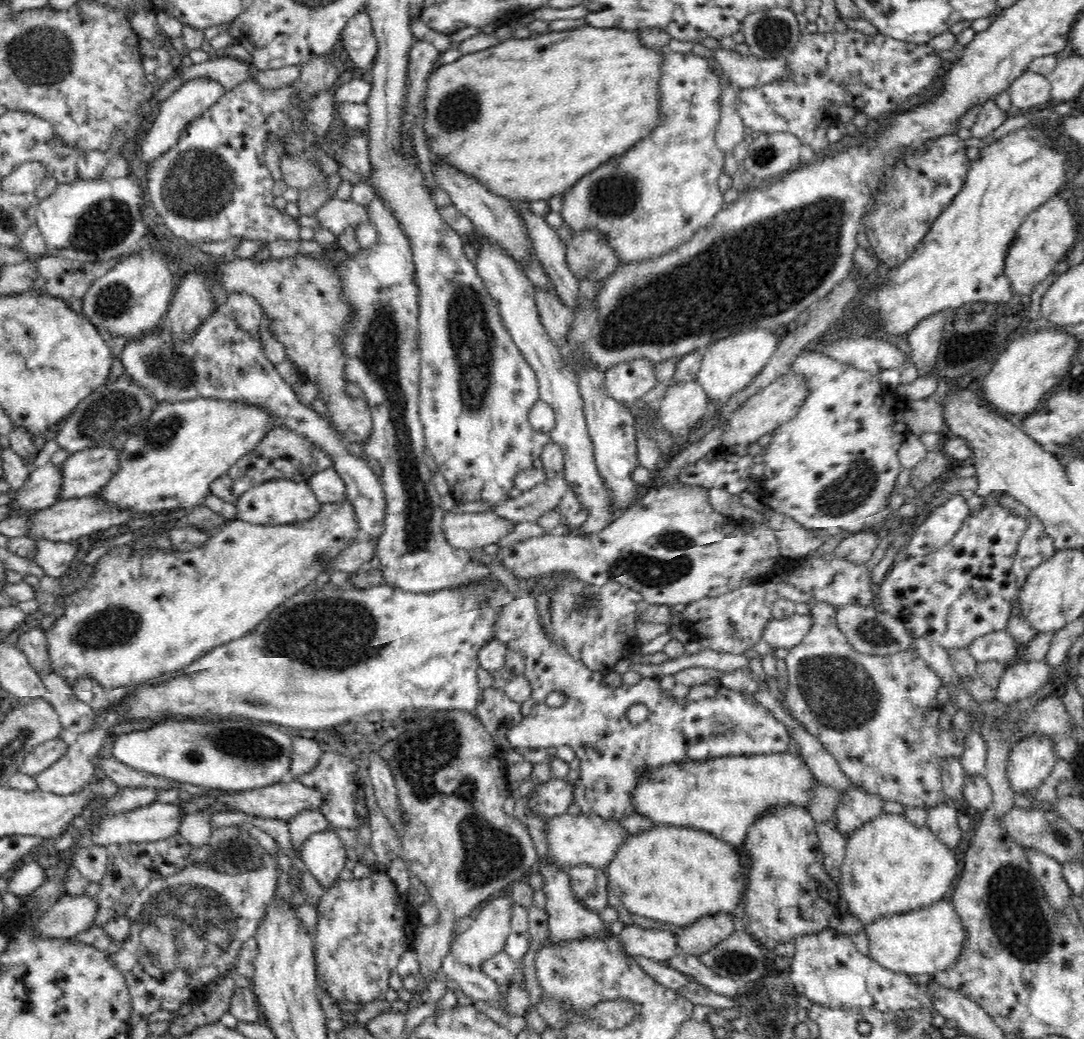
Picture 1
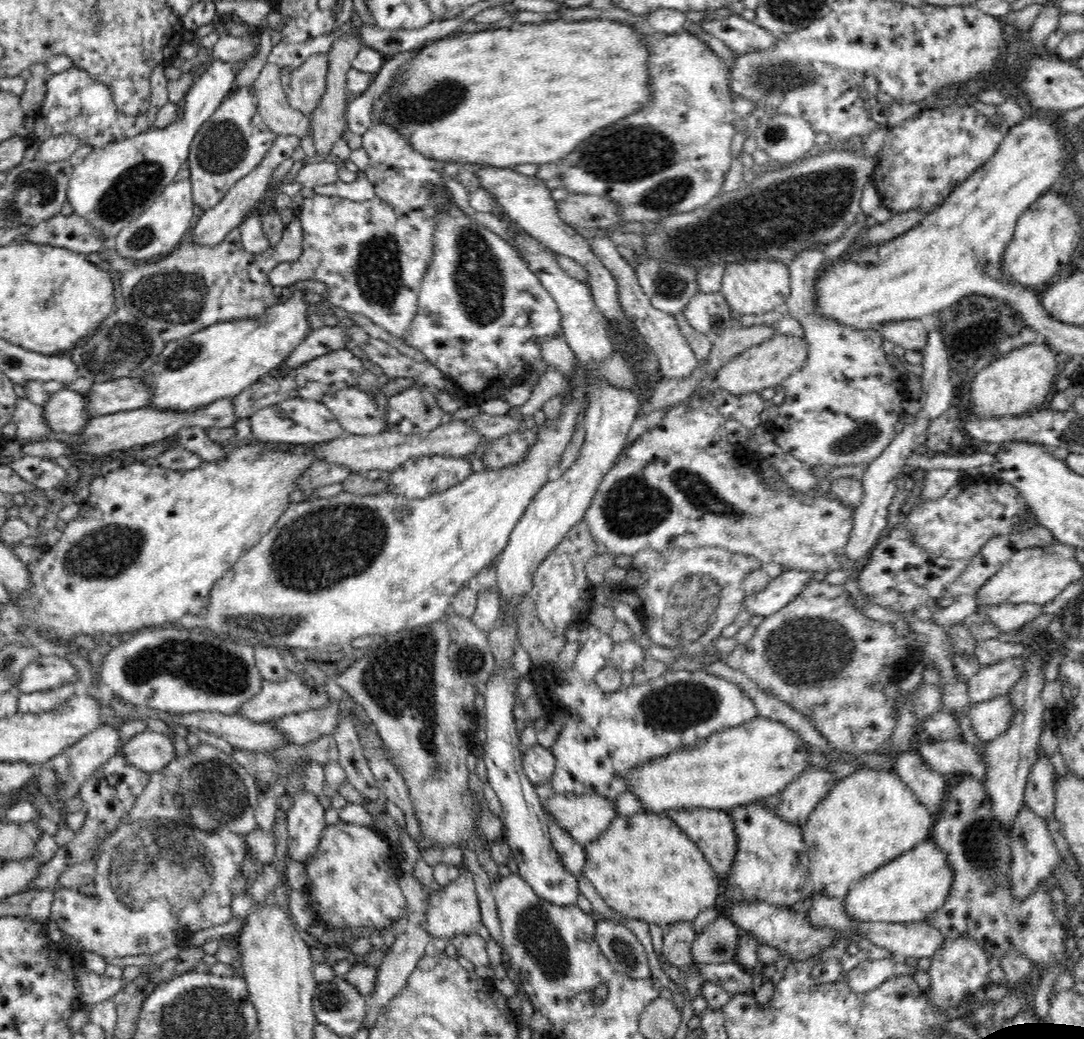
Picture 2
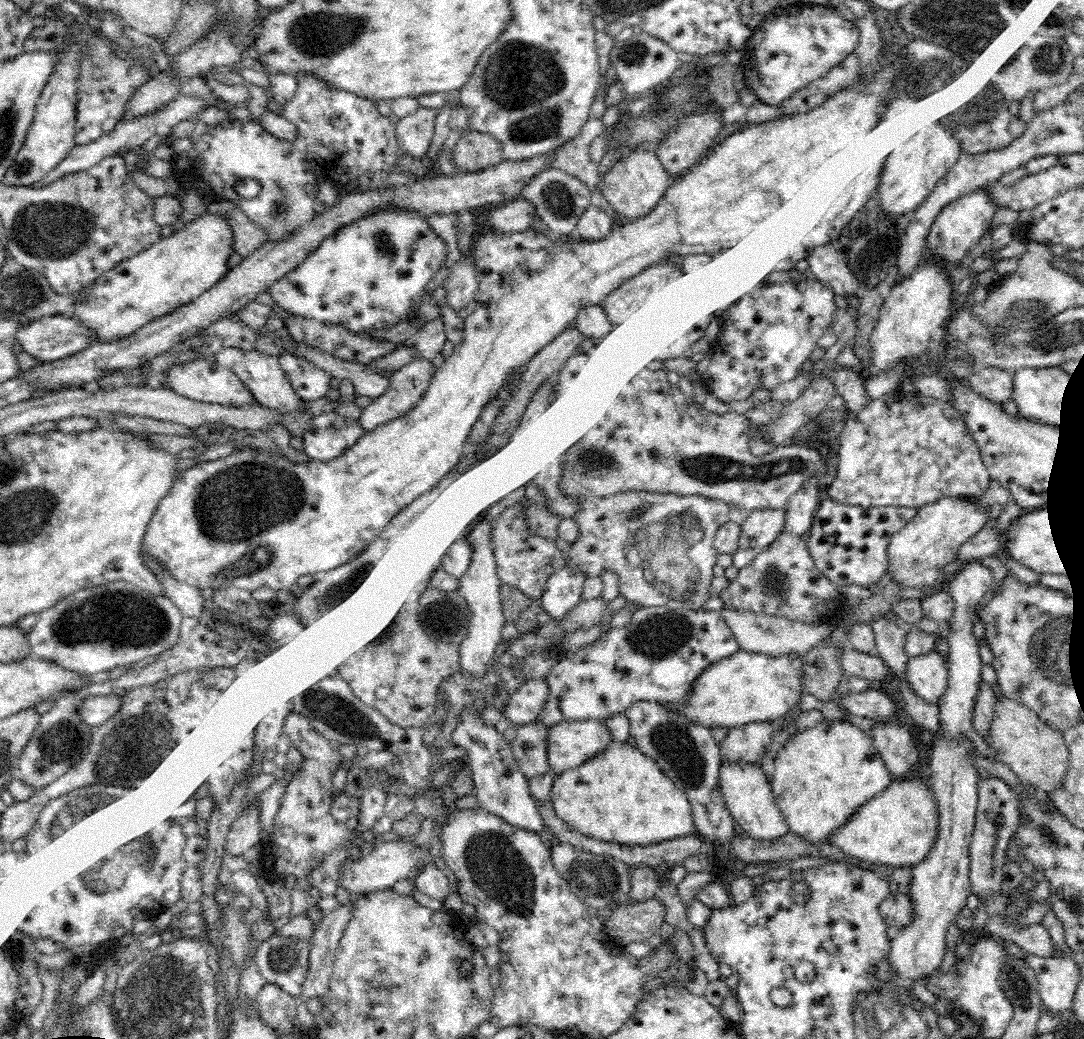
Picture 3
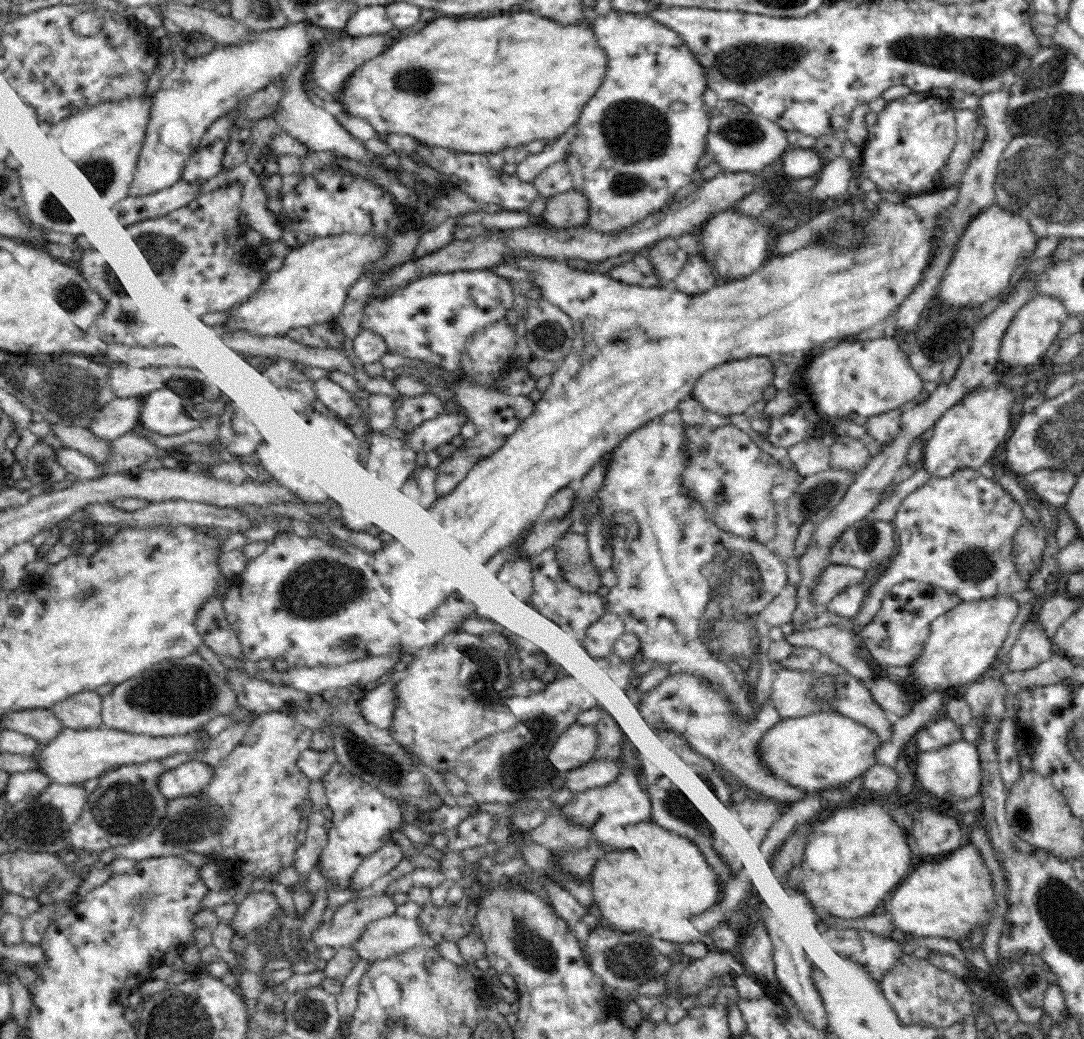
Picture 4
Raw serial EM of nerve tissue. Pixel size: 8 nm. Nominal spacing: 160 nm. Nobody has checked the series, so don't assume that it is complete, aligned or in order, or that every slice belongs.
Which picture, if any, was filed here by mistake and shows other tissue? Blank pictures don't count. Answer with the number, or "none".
none

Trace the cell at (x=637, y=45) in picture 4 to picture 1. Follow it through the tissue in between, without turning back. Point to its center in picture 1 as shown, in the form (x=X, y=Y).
(x=664, y=190)

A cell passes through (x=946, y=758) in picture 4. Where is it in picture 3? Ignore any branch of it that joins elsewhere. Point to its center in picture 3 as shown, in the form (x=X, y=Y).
(x=927, y=675)

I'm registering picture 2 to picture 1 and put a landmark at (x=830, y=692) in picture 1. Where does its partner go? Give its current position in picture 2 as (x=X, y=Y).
(x=800, y=661)

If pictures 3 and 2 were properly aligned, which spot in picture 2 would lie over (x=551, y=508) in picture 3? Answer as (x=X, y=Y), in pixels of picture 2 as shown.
(x=585, y=545)

